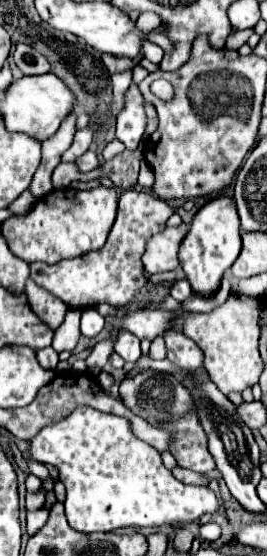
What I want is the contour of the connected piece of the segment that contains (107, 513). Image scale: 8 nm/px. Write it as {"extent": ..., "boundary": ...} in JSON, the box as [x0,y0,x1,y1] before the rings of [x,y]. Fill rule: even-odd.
{"extent":[31,406,219,534],"boundary":[[[81,406],[73,410],[65,420],[45,426],[31,442],[31,458],[43,464],[59,468],[59,480],[67,488],[65,514],[69,526],[83,534],[113,532],[117,528],[137,528],[137,532],[151,534],[157,528],[179,528],[191,520],[201,518],[207,512],[215,514],[219,498],[207,486],[183,484],[163,466],[159,452],[135,438],[125,418],[103,414],[99,410]]]}

